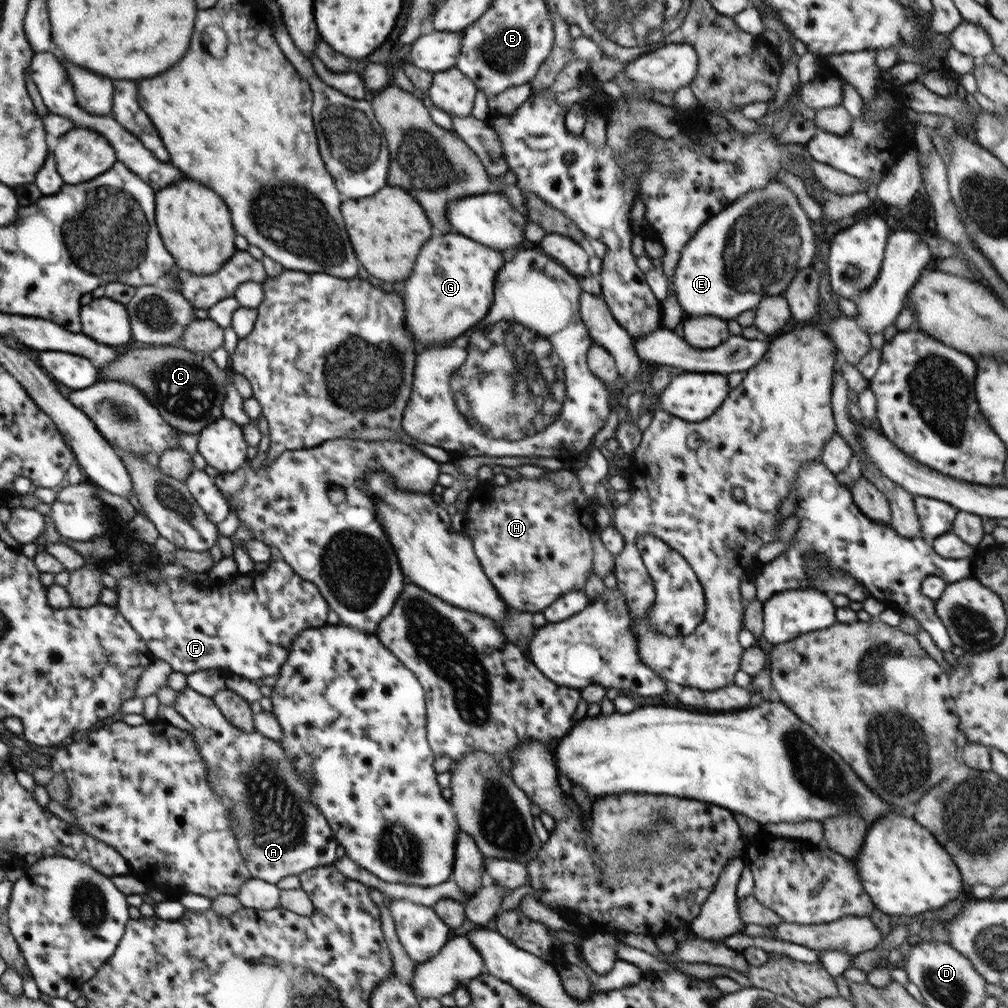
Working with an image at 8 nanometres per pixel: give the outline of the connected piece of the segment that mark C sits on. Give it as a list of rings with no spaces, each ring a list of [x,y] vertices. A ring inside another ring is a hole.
[[[174,345],[128,349],[124,351],[124,356],[106,368],[102,380],[106,378],[136,382],[136,390],[140,390],[158,408],[170,426],[189,434],[198,434],[210,423],[223,418],[222,403],[226,400],[226,385],[229,379],[232,381],[231,371],[220,369],[210,355]]]

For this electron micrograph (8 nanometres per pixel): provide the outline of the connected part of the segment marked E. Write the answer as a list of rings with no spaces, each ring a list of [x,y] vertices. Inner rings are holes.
[[[768,182],[762,190],[744,194],[708,219],[682,249],[674,271],[673,293],[684,309],[685,318],[712,315],[736,319],[742,312],[755,308],[766,295],[783,294],[799,270],[813,265],[817,242],[812,224],[796,193],[781,182]]]

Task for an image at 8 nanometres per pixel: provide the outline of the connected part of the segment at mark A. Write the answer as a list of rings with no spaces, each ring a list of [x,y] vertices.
[[[190,687],[177,692],[173,707],[195,728],[192,735],[199,754],[207,763],[207,778],[210,779],[213,790],[224,800],[231,802],[229,810],[236,825],[235,834],[239,834],[239,850],[246,857],[251,878],[277,884],[288,876],[299,876],[308,870],[333,864],[337,859],[336,847],[339,842],[326,818],[310,800],[313,780],[303,777],[296,770],[280,741],[266,738],[256,730],[240,730],[222,714],[212,696],[200,694]]]

